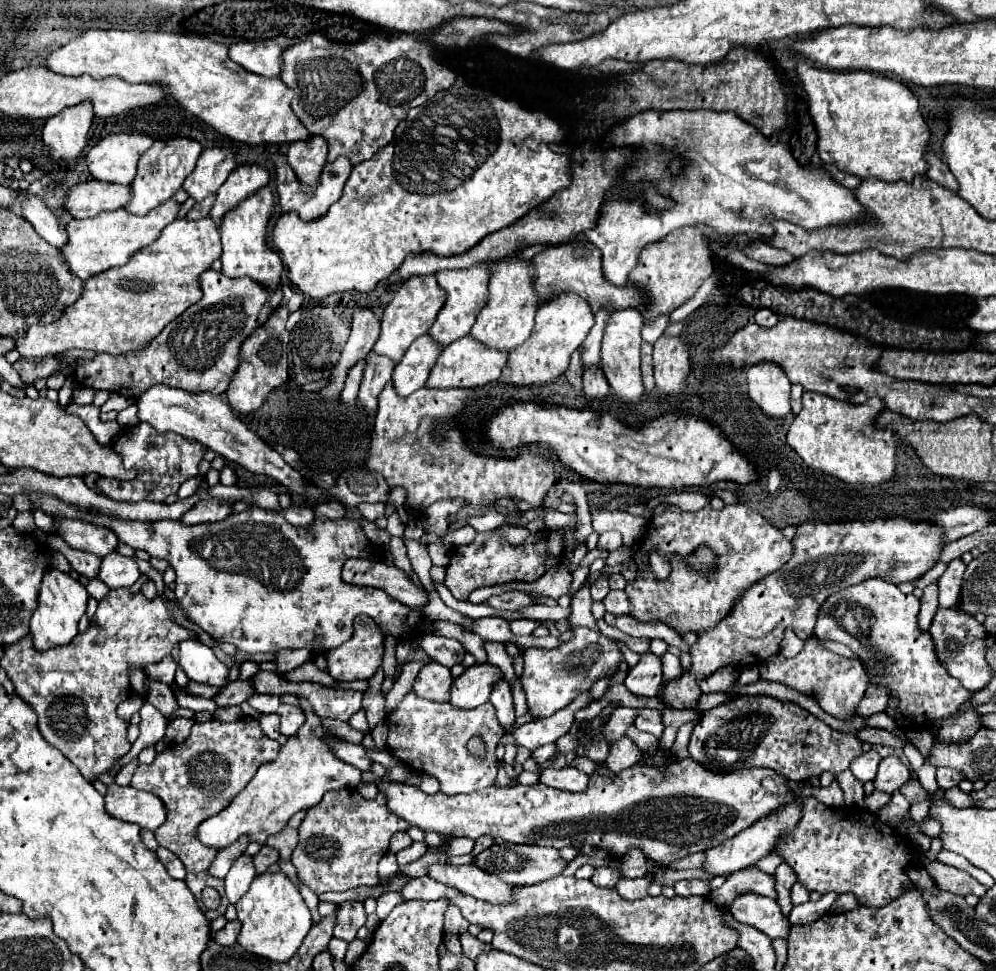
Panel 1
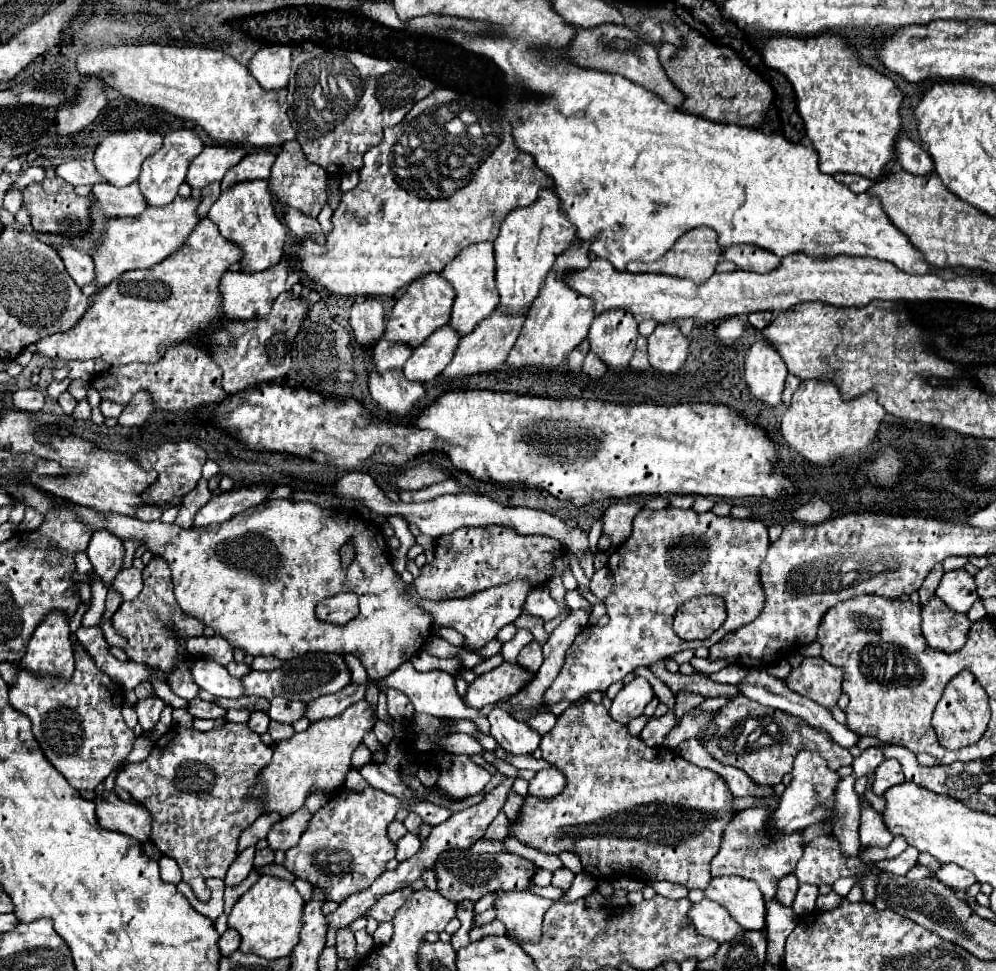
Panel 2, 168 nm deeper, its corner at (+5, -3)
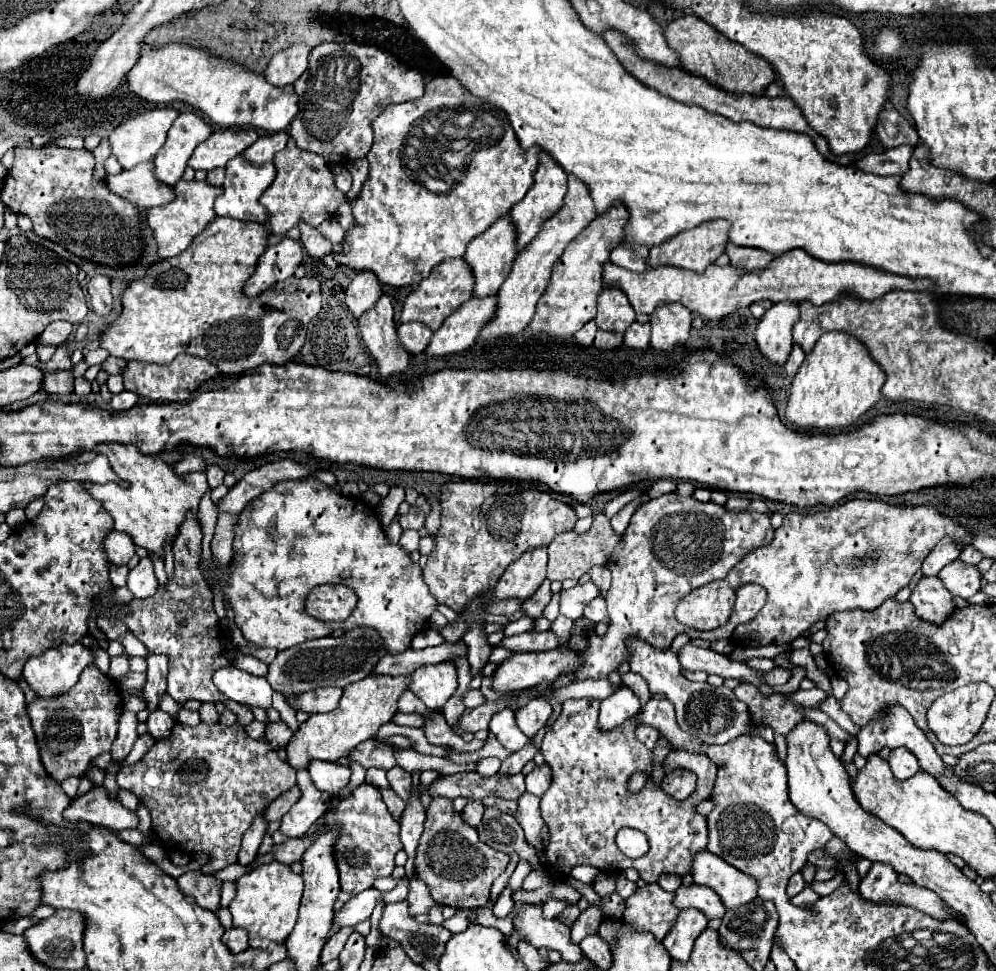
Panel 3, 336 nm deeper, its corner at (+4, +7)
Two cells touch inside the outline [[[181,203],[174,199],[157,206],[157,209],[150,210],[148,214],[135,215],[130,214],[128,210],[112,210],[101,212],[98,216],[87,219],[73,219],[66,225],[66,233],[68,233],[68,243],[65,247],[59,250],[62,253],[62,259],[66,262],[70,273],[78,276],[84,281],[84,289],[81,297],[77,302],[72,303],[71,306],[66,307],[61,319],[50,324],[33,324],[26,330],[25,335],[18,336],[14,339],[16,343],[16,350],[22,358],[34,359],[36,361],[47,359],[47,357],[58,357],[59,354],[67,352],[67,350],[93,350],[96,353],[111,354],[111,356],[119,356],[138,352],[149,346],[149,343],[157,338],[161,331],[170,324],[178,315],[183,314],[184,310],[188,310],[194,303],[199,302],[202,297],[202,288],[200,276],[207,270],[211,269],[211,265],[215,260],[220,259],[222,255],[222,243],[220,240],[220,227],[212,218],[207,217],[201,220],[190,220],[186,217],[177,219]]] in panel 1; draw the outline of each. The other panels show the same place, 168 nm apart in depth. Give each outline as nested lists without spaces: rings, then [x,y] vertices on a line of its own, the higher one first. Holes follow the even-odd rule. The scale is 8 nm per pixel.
[[[170,199],[144,215],[130,214],[128,210],[120,209],[101,212],[93,218],[73,219],[66,225],[68,243],[59,252],[70,273],[86,281],[103,271],[124,266],[138,251],[157,242],[168,224],[177,219],[181,205]]]
[[[186,217],[176,219],[162,231],[157,242],[138,251],[124,266],[111,268],[84,281],[81,297],[66,307],[61,319],[50,324],[29,326],[25,335],[14,339],[16,350],[22,358],[39,361],[47,357],[59,358],[59,354],[67,350],[93,350],[119,356],[145,349],[167,324],[201,300],[200,276],[211,269],[213,262],[220,259],[221,255],[220,227],[212,218],[196,221]]]

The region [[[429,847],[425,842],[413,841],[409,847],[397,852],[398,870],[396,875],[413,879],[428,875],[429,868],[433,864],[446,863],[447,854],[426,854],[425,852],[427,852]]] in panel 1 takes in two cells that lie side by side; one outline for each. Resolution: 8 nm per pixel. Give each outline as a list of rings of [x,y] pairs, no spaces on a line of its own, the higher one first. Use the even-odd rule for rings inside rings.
[[[413,841],[409,847],[403,848],[403,850],[397,852],[396,859],[398,867],[403,867],[410,864],[410,862],[417,861],[417,858],[421,858],[429,847],[430,846],[427,846],[425,842]]]
[[[425,853],[421,858],[417,858],[417,861],[410,862],[410,864],[403,867],[398,867],[396,875],[406,876],[406,878],[410,879],[425,876],[428,875],[429,868],[433,864],[446,863],[447,858],[445,853]]]

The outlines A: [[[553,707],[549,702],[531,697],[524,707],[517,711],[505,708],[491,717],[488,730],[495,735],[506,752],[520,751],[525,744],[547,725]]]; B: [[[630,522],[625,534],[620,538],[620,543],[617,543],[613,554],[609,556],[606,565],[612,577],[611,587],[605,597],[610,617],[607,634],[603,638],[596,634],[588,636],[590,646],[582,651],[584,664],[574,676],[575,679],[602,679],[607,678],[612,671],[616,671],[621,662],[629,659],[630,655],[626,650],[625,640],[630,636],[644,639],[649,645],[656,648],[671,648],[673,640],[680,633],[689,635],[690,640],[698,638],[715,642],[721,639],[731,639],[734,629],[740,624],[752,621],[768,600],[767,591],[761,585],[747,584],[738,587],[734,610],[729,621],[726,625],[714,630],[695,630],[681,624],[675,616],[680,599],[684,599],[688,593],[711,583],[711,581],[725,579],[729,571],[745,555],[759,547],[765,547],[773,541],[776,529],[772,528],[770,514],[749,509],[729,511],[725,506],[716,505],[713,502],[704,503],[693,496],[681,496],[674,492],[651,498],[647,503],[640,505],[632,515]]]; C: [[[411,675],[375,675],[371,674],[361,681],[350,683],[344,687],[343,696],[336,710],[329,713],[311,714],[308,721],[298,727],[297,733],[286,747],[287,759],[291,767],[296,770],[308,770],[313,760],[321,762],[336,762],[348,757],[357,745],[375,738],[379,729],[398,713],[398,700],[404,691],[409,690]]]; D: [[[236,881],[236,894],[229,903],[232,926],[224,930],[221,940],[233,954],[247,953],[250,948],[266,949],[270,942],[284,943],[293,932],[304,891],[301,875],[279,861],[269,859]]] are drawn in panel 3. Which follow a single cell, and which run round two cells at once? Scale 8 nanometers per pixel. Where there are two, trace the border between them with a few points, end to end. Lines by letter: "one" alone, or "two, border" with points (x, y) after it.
A: two, border (514, 712), (514, 721), (530, 739)
B: one
C: one
D: two, border (232, 926), (239, 927), (247, 934), (247, 941), (250, 947)

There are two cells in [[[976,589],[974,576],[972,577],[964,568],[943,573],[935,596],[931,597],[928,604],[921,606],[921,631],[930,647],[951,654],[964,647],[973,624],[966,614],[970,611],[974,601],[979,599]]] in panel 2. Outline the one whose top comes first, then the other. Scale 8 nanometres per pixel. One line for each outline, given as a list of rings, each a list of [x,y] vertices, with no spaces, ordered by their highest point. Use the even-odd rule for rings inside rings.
[[[959,568],[943,573],[935,596],[953,612],[967,614],[974,601],[979,599],[976,589],[974,576],[972,577],[964,568]]]
[[[938,596],[921,606],[921,631],[933,649],[956,653],[964,647],[972,621],[966,614],[953,612]]]

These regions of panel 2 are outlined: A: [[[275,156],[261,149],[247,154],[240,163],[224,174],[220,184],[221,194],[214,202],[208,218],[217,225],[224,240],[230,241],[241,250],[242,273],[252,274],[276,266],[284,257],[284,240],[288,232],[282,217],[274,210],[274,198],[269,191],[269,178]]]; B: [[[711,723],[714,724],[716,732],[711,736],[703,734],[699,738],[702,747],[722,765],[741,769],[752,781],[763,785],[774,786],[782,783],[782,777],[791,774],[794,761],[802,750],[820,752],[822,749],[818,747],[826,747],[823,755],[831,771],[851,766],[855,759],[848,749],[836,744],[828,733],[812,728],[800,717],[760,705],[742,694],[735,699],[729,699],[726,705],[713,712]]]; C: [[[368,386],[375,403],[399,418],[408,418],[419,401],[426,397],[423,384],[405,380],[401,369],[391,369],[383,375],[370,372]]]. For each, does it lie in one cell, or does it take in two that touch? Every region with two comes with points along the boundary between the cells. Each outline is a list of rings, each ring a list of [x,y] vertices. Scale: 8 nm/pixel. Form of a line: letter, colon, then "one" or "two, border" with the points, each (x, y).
A: two, border (268, 180), (245, 180), (221, 192)
B: one
C: one

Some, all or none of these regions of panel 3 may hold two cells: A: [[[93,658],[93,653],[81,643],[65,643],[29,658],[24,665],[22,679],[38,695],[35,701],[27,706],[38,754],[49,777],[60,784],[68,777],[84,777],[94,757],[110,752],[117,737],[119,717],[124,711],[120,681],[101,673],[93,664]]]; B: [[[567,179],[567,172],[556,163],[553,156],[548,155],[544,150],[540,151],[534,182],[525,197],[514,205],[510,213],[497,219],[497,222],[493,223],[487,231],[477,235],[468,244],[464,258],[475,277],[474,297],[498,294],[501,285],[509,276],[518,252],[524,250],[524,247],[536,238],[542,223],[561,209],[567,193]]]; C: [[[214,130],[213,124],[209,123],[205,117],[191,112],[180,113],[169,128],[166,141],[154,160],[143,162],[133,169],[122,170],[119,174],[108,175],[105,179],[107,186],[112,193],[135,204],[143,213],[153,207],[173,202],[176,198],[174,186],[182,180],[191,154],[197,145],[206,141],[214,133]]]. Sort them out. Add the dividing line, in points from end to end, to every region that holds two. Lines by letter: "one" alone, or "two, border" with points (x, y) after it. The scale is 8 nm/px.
A: two, border (92, 664), (89, 664), (80, 673), (76, 682), (66, 692), (51, 698), (38, 697)
B: two, border (510, 213), (517, 231), (516, 247), (518, 251)
C: two, border (154, 160), (153, 173), (166, 184), (173, 186)

